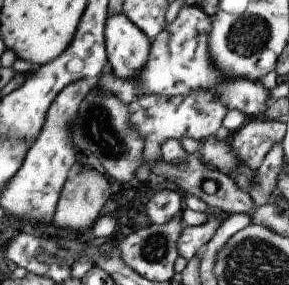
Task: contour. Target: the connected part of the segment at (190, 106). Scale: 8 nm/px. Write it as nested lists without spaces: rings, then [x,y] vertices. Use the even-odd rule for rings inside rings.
[[[209,89],[193,90],[189,95],[178,95],[171,98],[141,96],[127,105],[129,123],[137,130],[140,138],[144,141],[142,148],[144,163],[136,171],[135,176],[145,179],[147,170],[151,169],[162,156],[163,144],[170,139],[183,140],[192,138],[203,141],[215,137],[222,126],[223,119],[228,109],[220,96]]]

